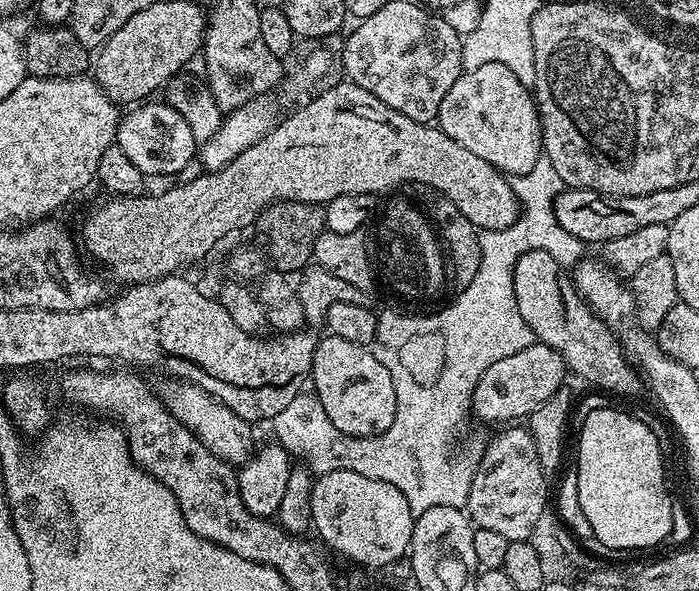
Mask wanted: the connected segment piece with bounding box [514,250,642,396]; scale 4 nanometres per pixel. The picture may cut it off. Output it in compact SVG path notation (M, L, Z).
M530 250L514 266L514 298L526 326L539 343L558 350L569 373L616 396L636 396L642 377L628 358L617 333L609 328L576 291L572 277L546 250Z

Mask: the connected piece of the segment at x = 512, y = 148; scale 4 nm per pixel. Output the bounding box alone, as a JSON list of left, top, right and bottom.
[438,62,542,177]

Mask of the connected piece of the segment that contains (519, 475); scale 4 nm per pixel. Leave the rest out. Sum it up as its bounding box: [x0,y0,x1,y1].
[466,426,549,541]

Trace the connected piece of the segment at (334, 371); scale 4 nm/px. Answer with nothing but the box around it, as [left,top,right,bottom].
[310,334,396,436]

